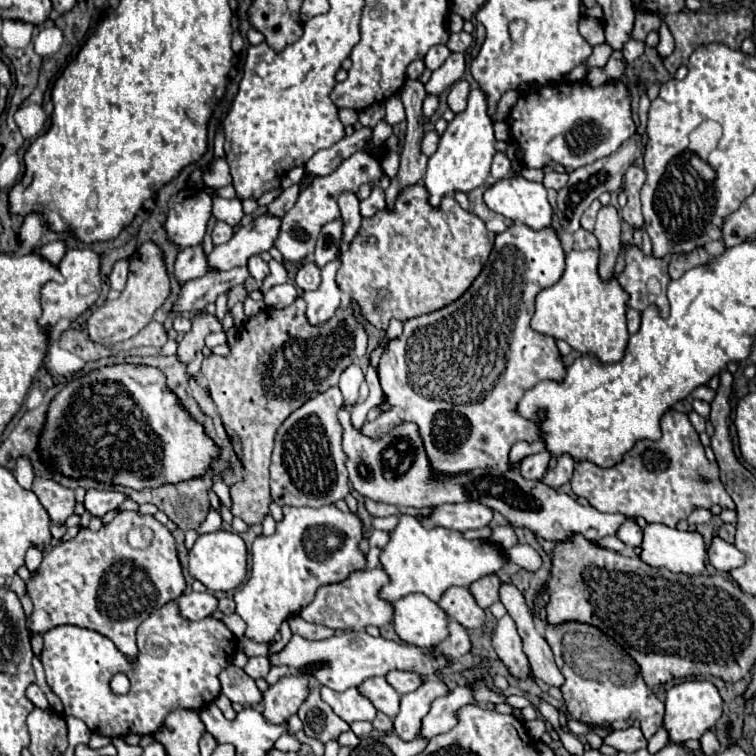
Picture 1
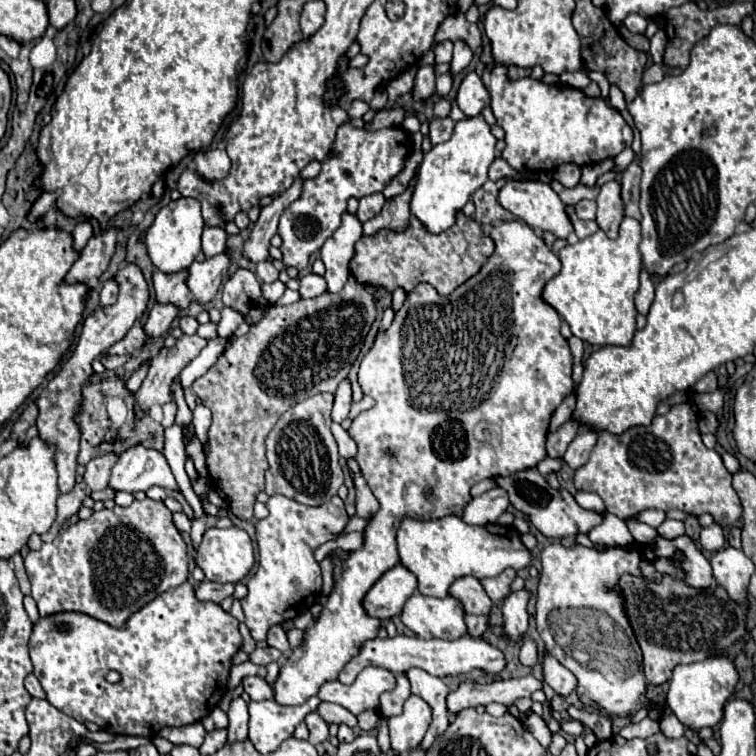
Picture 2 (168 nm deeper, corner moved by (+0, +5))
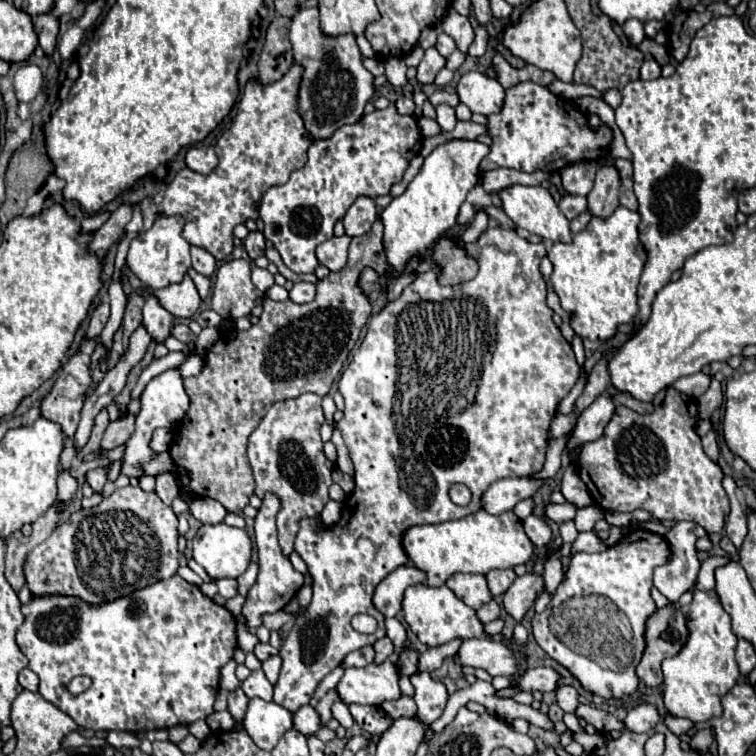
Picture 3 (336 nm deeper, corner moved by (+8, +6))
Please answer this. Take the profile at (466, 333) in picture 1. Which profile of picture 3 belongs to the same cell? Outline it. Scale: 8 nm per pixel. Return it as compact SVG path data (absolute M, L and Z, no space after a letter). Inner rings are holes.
M487 228L475 242L471 244L465 244L465 252L469 258L475 258L477 264L479 264L479 272L473 280L469 280L467 284L455 284L455 286L441 286L439 284L439 274L441 270L431 270L431 272L425 272L421 274L413 284L409 284L401 296L393 302L389 302L379 314L375 314L371 320L369 320L369 326L367 326L367 334L359 346L359 352L355 352L353 360L349 362L349 366L345 368L345 372L339 376L337 380L337 390L341 392L343 400L345 400L345 410L343 410L343 420L339 420L335 424L335 428L341 432L347 448L349 448L349 456L353 460L353 466L355 466L355 490L349 494L349 498L343 502L343 512L341 512L341 520L335 524L335 526L325 526L321 516L315 516L315 518L301 518L301 528L297 532L297 538L295 538L295 552L305 560L311 576L313 576L313 600L311 604L305 608L303 614L299 614L295 618L295 624L293 628L289 630L287 638L283 640L283 646L279 650L281 658L283 658L283 666L281 666L281 674L279 674L279 682L275 684L275 694L273 694L273 702L295 712L299 710L301 706L309 704L317 684L333 670L337 668L343 658L357 650L357 648L363 648L363 646L371 646L375 640L383 638L385 636L385 616L373 606L373 592L377 588L377 584L387 576L391 574L395 568L403 566L409 562L407 558L407 552L403 550L403 534L407 532L407 528L411 526L417 526L417 524L437 524L437 522L447 522L447 520L459 520L459 518L465 518L467 514L473 514L477 510L483 508L481 504L481 496L483 492L487 490L487 486L491 486L495 480L501 480L501 478L507 478L507 476L529 476L529 474L535 474L535 472L541 472L543 468L543 462L545 462L545 452L547 452L547 440L549 440L549 426L551 426L551 420L553 416L557 414L557 406L559 402L569 394L569 390L577 384L579 380L579 364L575 360L575 354L573 354L573 348L571 344L561 336L561 330L559 326L553 322L553 310L545 304L545 280L539 272L539 262L541 258L547 254L545 250L545 244L539 242L539 244L531 244L527 242L525 238L521 238L515 230L507 230L507 228ZM397 430L405 430L405 444L399 436ZM399 470L405 470L407 472L407 488L401 484L401 472ZM453 484L465 484L471 494L473 494L473 500L471 504L467 506L457 506L451 502L449 498L449 488ZM355 614L371 614L373 618L377 618L379 626L373 634L365 636L365 634L359 634L357 630L353 630L351 626L351 618Z

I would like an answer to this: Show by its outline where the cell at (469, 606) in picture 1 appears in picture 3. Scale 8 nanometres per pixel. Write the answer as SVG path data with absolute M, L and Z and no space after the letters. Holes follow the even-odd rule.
M457 572L447 580L447 586L455 592L457 598L461 598L467 606L471 606L475 610L493 598L487 588L487 578L483 574Z

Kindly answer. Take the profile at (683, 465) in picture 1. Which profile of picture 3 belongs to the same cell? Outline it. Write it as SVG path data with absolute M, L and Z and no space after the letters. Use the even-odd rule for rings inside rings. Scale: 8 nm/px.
M667 388L663 404L659 404L651 414L637 414L627 406L617 406L611 422L607 424L603 436L595 442L583 446L579 458L579 478L585 482L593 502L611 512L633 512L637 508L647 510L657 520L689 520L703 526L709 534L721 532L725 526L725 516L729 514L729 498L721 486L723 472L719 464L711 462L703 452L701 438L695 432L695 400Z

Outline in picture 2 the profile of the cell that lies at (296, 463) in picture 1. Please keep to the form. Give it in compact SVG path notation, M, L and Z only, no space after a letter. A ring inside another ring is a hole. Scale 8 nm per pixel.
M313 395L285 411L267 437L267 495L285 495L303 505L323 505L345 483L335 437L331 435L333 395Z

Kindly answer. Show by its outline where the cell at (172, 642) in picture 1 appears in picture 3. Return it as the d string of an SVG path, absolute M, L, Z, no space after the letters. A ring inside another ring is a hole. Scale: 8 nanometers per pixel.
M179 574L135 590L127 594L127 598L99 606L87 606L81 598L67 598L63 594L49 594L47 598L31 596L31 600L21 606L21 612L25 622L17 632L17 644L29 658L29 668L41 680L39 694L87 730L147 732L205 720L213 712L217 698L219 670L233 658L237 646L235 616L225 606L207 598L199 586L185 582ZM75 676L91 678L91 686L79 696L71 696L67 690L67 684Z

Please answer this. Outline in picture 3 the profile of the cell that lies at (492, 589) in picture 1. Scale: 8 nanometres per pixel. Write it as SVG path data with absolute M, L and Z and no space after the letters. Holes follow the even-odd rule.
M507 568L507 570L491 570L491 572L487 574L487 582L489 582L491 594L493 594L493 596L505 594L505 590L513 584L515 578L517 578L517 576L515 576L515 572L513 572L511 568Z

